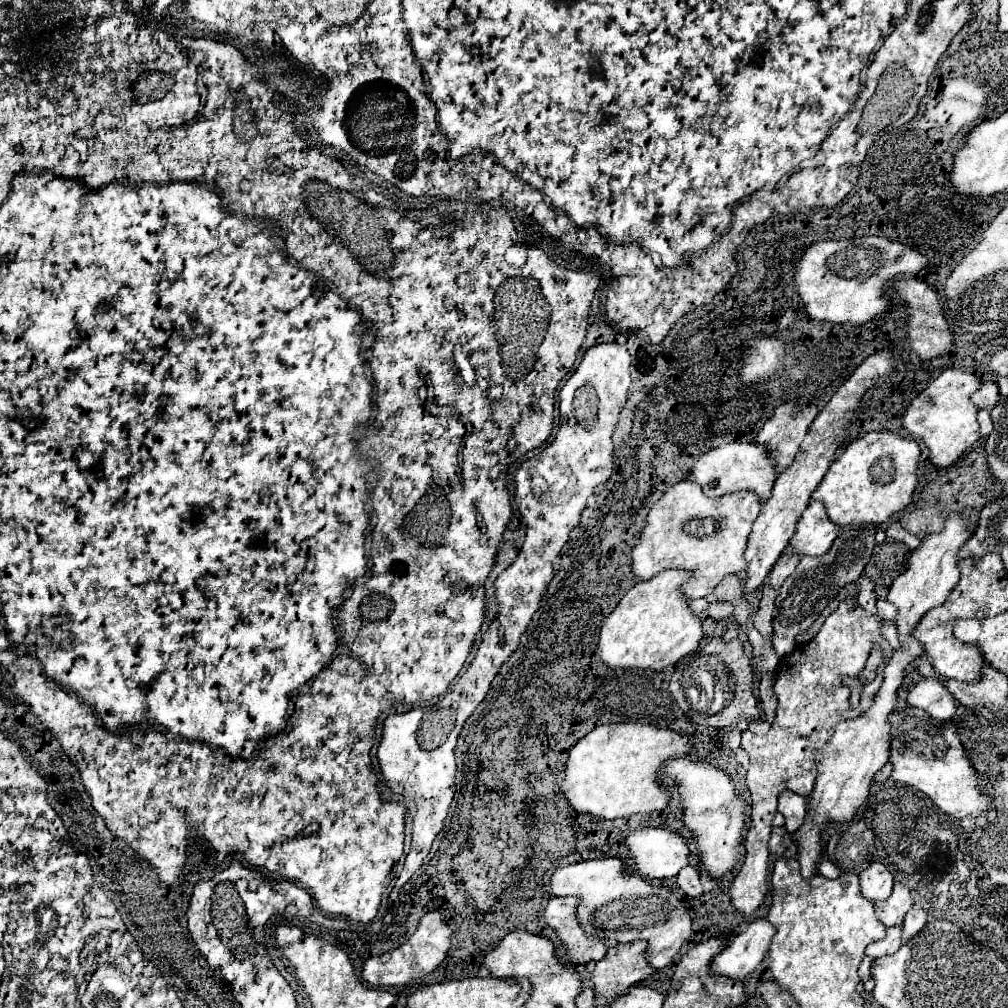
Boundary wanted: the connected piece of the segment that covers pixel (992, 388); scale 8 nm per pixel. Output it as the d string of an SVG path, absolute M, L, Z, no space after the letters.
M984 381L984 383L980 385L980 389L978 389L976 393L972 393L972 401L974 401L980 409L992 409L992 407L1000 401L996 383Z

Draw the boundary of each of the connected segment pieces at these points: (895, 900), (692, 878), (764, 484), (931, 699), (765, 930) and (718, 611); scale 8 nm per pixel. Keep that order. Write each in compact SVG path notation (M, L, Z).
M894 883L894 889L886 901L874 903L876 917L888 927L902 925L902 919L910 907L912 907L912 897L910 897L908 887L902 883Z
M688 865L678 873L678 885L688 893L690 897L698 897L702 893L702 883L700 883L700 873L696 867Z
M728 443L714 447L698 457L698 461L690 467L688 479L694 483L700 483L704 495L708 497L720 497L724 493L736 493L736 491L752 491L760 499L766 499L770 495L772 483L776 479L774 465L768 459L768 451L764 447L758 447L758 443Z
M922 679L914 687L910 687L908 705L928 711L938 721L948 721L956 713L956 699L952 701L950 691L938 679Z
M766 919L752 921L744 933L734 935L726 947L714 955L708 967L710 975L744 981L764 959L772 935L774 927Z
M710 603L710 607L706 609L706 615L712 617L714 621L726 621L732 617L734 607L730 603Z

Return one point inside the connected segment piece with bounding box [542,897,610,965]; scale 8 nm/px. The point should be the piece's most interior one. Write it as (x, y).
(560, 913)

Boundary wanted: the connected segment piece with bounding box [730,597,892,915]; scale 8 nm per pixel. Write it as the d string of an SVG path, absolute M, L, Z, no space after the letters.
M846 597L838 605L838 609L826 617L822 629L810 643L796 647L792 655L780 659L774 683L778 709L770 731L764 737L752 735L750 731L741 734L740 747L750 757L746 785L752 793L752 821L746 835L746 859L740 873L732 881L730 897L734 907L744 915L750 915L754 909L758 909L766 895L768 855L770 855L768 839L780 791L790 789L798 795L812 793L818 775L816 769L816 751L820 749L818 745L828 743L828 739L832 737L832 727L836 727L840 719L854 719L854 715L856 717L862 715L874 703L874 697L884 681L886 663L878 667L878 675L874 681L864 683L858 709L848 707L850 689L842 687L840 679L842 677L858 679L862 675L872 645L880 645L882 651L892 651L888 641L882 639L882 625L884 621L880 619L878 613L868 615L858 605L856 597Z

